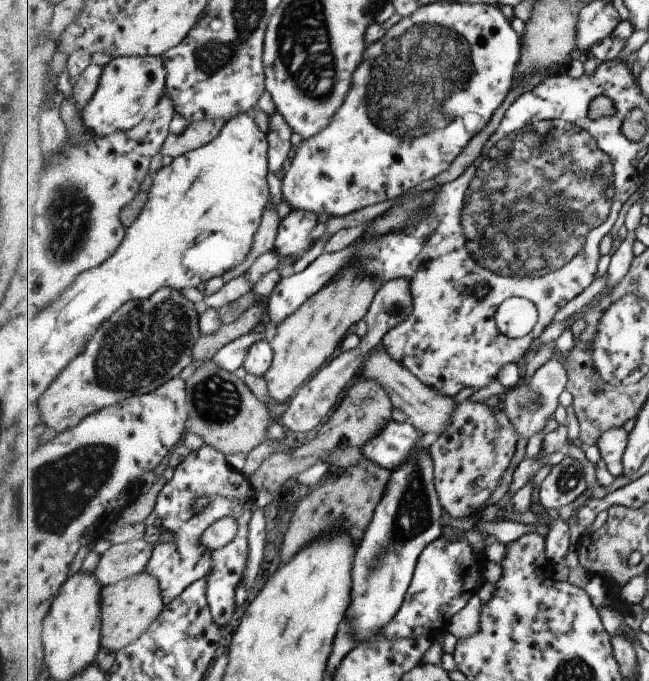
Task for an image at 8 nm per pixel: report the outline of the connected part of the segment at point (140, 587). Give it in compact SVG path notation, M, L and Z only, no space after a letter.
M147 571L114 585L104 585L102 589L102 648L116 653L139 640L160 617L165 605L160 580Z

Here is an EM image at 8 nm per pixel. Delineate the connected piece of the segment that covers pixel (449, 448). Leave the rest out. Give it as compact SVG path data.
M466 398L456 404L456 409L452 412L451 424L437 437L438 439L431 445L431 452L434 460L434 481L440 505L458 519L480 514L513 462L513 456L517 450L517 438L519 438L514 424L501 406L491 407L485 404L485 401L475 402Z

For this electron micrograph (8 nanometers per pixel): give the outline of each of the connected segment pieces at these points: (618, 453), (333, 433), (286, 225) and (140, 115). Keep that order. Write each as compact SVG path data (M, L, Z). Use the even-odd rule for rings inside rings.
M614 428L604 432L598 440L602 459L610 474L621 476L624 474L623 455L629 442L629 434L623 428Z
M369 377L356 378L353 385L347 391L346 396L342 399L337 409L326 420L312 444L303 445L295 453L291 453L293 458L301 458L308 456L313 450L331 450L331 448L362 448L372 438L381 432L388 420L393 416L393 401L390 394L383 388L383 385L375 379Z
M293 209L279 223L273 250L286 259L303 258L315 240L311 232L317 228L316 212Z
M135 55L115 57L103 67L103 74L101 75L97 92L95 92L93 98L81 112L81 119L85 128L94 136L109 137L119 130L125 131L141 124L145 117L151 114L153 108L160 104L168 88L168 70L162 56L156 57L151 55L146 57Z

